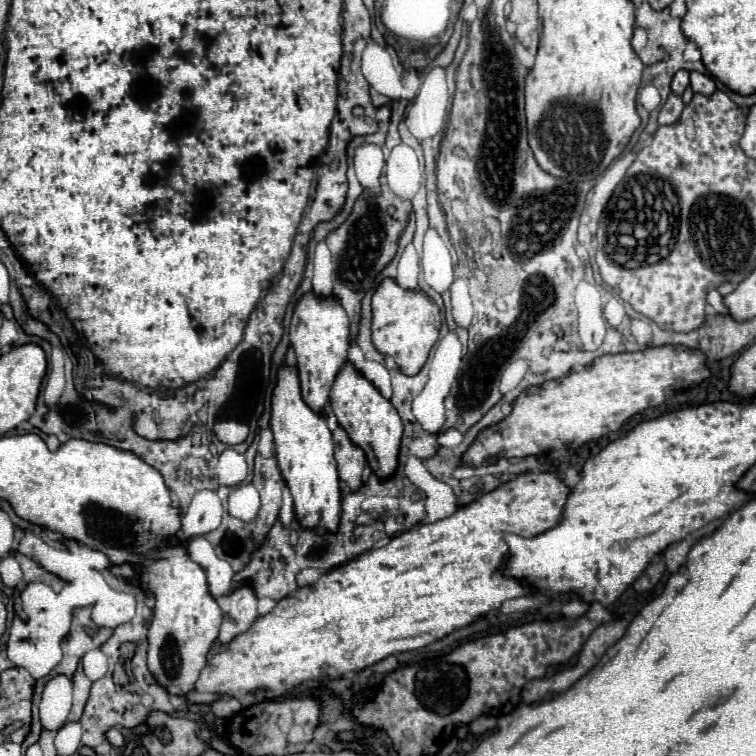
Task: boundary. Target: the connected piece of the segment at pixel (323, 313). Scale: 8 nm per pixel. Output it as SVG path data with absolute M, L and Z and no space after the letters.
M304 294L298 300L292 316L290 344L296 354L296 368L300 376L302 398L314 412L324 412L334 378L342 370L342 366L348 362L348 348L350 348L348 316L344 308L338 304L338 300Z

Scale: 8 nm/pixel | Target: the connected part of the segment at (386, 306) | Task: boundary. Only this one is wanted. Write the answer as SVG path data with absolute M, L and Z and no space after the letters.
M384 280L372 296L372 344L382 356L390 356L406 376L416 376L428 360L440 334L440 310L420 290L404 290L394 280Z

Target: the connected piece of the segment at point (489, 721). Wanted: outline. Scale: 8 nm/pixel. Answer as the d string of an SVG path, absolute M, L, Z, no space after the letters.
M480 716L480 718L476 718L468 724L470 734L484 734L484 732L494 730L494 728L496 728L496 718L494 716Z

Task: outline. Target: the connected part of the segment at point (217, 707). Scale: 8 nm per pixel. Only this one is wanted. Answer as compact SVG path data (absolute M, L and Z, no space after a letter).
M229 698L227 700L216 700L216 702L212 702L210 708L212 708L212 712L216 717L229 719L235 713L240 712L240 710L243 709L243 706L238 702L238 700Z

